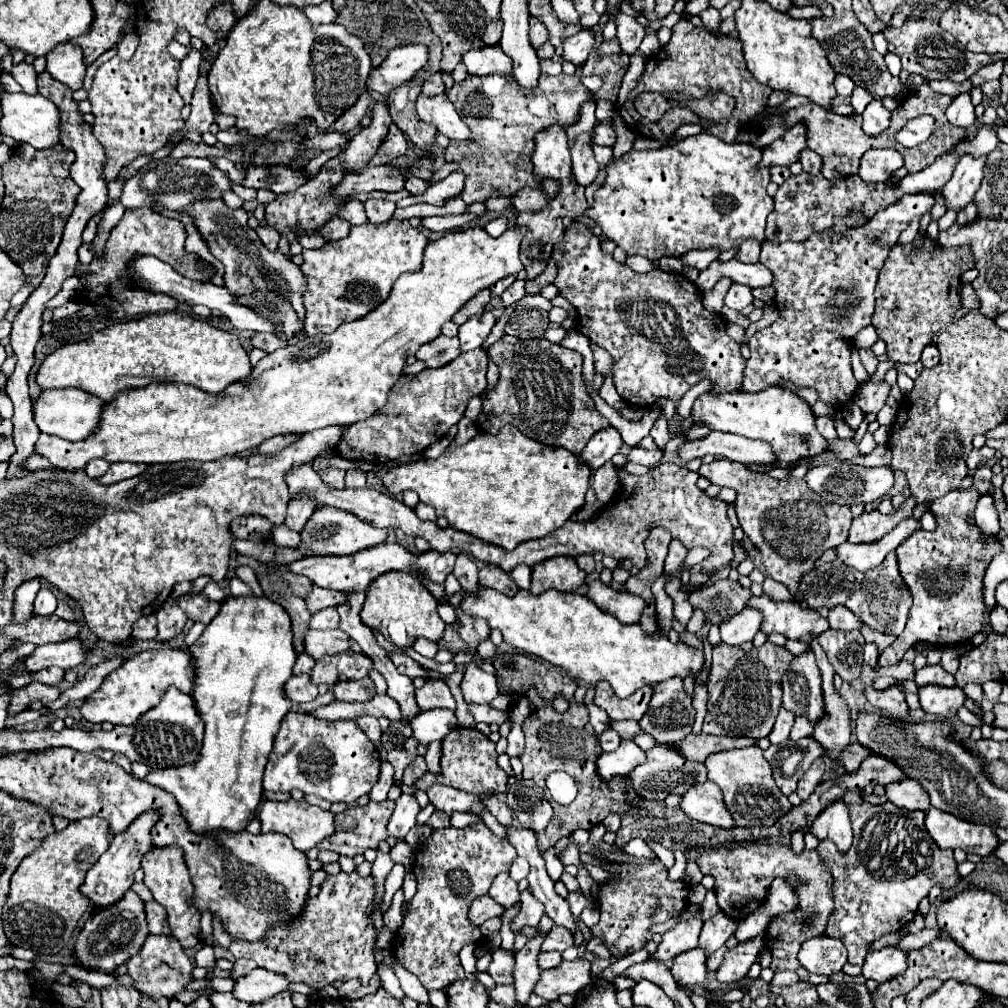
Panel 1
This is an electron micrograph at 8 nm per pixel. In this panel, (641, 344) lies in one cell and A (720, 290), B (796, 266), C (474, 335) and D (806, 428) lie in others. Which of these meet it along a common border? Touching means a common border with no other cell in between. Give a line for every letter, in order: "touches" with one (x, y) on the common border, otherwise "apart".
A: touches (706, 308)
B: touches (743, 373)
C: apart
D: touches (724, 392)

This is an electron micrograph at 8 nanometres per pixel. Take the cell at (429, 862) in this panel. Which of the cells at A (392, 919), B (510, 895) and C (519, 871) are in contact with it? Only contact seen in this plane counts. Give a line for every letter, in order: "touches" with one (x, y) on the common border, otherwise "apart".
A: touches (402, 923)
B: touches (494, 878)
C: touches (511, 863)

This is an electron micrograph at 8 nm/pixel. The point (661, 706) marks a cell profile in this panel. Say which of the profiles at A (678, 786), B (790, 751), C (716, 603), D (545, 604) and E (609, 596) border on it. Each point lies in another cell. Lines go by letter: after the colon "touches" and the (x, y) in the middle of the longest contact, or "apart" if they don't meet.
A: touches (665, 743)
B: apart
C: apart
D: touches (667, 679)
E: apart

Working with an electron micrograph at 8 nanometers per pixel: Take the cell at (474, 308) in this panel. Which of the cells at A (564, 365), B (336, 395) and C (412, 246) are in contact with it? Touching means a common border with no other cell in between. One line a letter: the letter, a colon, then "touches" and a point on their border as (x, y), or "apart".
A: apart
B: touches (468, 301)
C: apart

